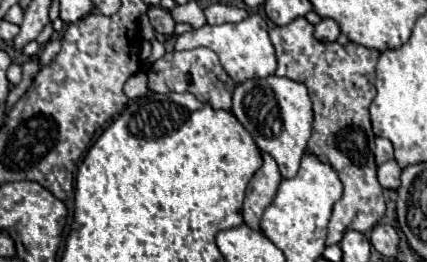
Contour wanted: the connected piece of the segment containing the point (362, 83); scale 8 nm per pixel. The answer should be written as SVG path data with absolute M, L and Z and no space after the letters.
M299 17L285 27L271 27L269 37L277 57L275 75L305 83L313 101L313 135L307 153L321 163L331 165L343 183L343 197L333 207L325 243L339 243L349 229L359 233L371 231L385 215L383 187L377 181L377 163L373 157L375 135L369 121L379 51L357 43L347 43L345 47L339 43L321 43L313 37L313 25L305 17Z

